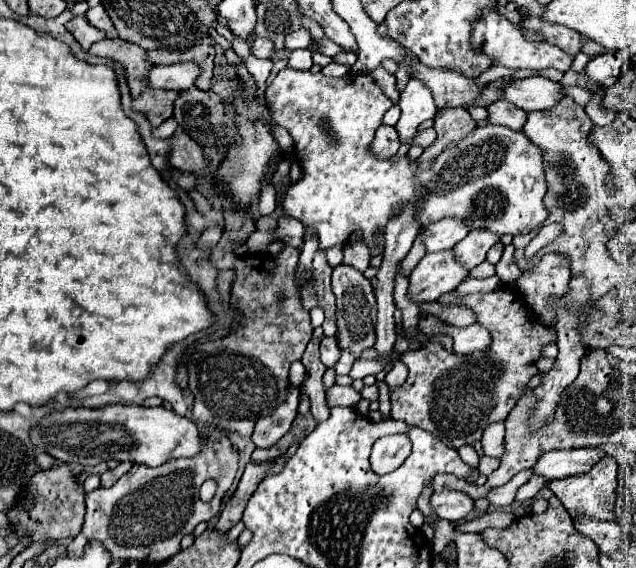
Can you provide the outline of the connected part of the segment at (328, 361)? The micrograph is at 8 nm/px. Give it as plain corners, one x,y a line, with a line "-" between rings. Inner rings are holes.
323,338
321,346
319,346
319,352
321,352
321,362
327,368
333,368
337,364
337,360
341,358
341,350
339,350
335,338

